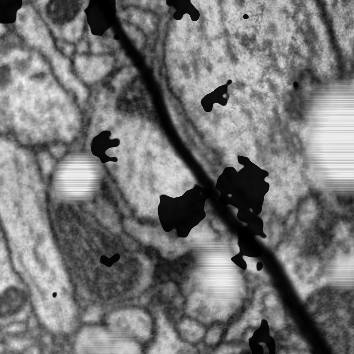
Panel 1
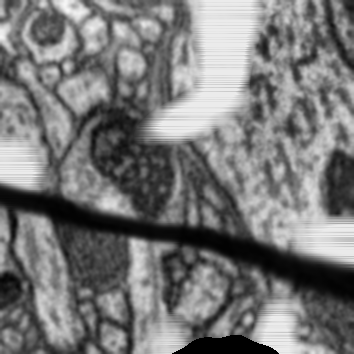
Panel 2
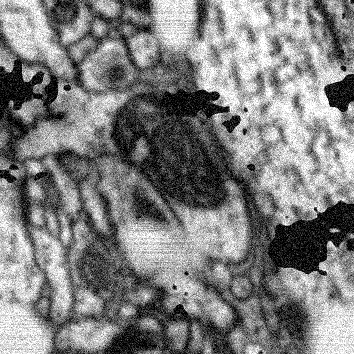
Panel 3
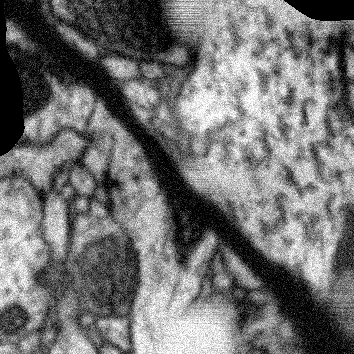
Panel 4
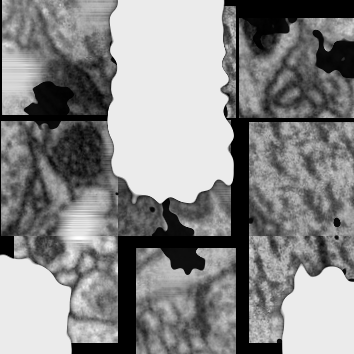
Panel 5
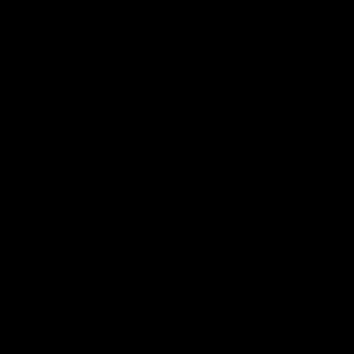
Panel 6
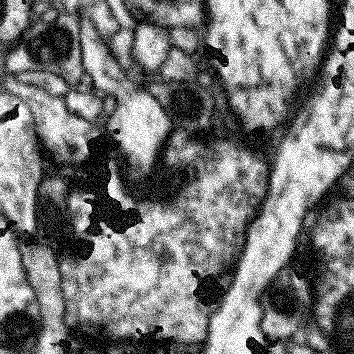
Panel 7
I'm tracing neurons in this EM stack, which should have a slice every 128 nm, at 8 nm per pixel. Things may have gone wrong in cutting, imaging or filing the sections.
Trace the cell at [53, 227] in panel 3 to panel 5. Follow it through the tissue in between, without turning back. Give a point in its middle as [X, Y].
[168, 334]

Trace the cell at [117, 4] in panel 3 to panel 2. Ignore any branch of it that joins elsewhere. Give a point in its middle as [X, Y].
[120, 31]

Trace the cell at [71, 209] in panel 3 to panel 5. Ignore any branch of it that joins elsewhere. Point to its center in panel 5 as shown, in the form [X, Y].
[187, 306]

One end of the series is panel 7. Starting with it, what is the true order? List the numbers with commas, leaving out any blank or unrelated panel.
7, 1, 2, 4, 5, 3

